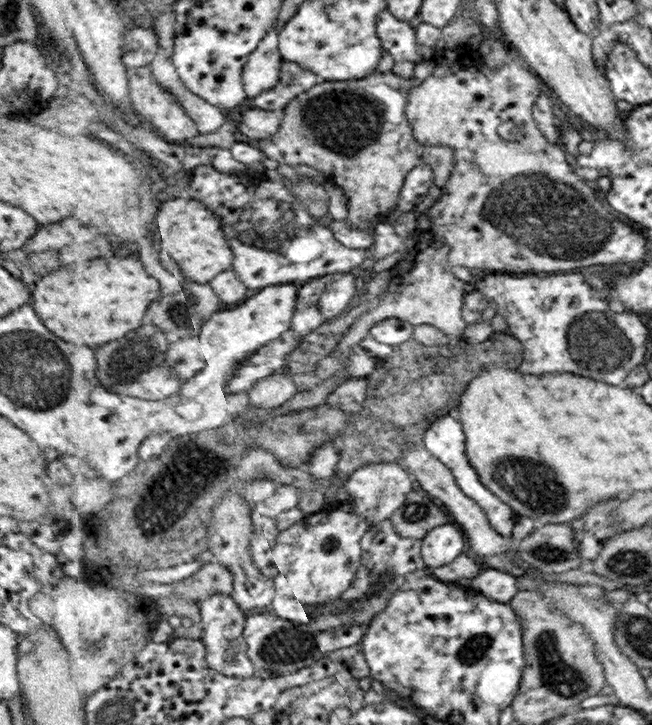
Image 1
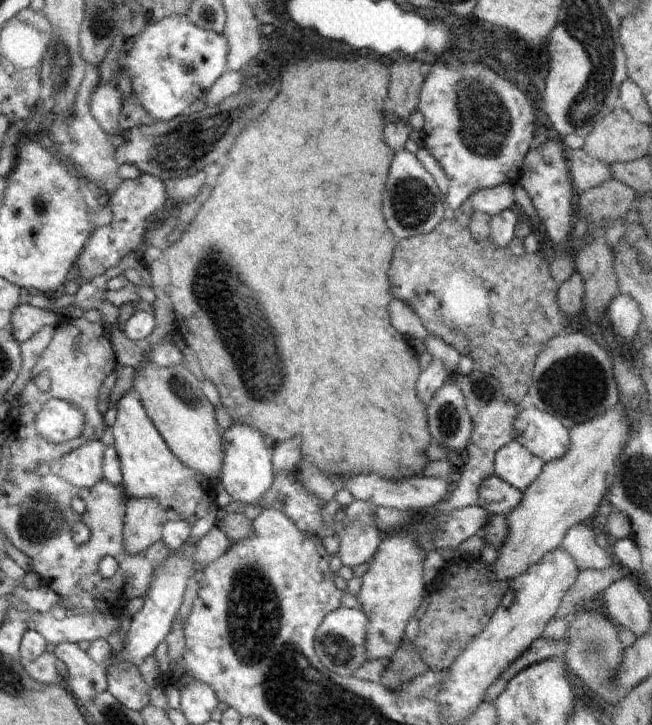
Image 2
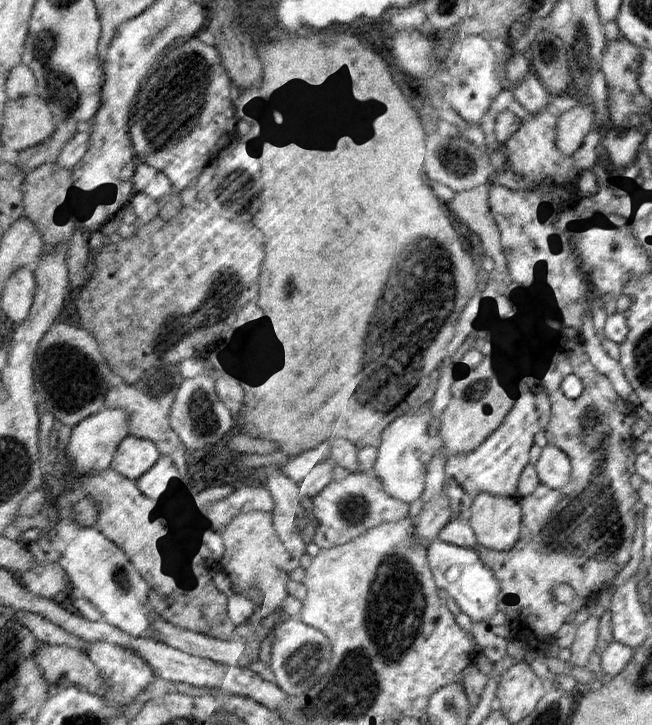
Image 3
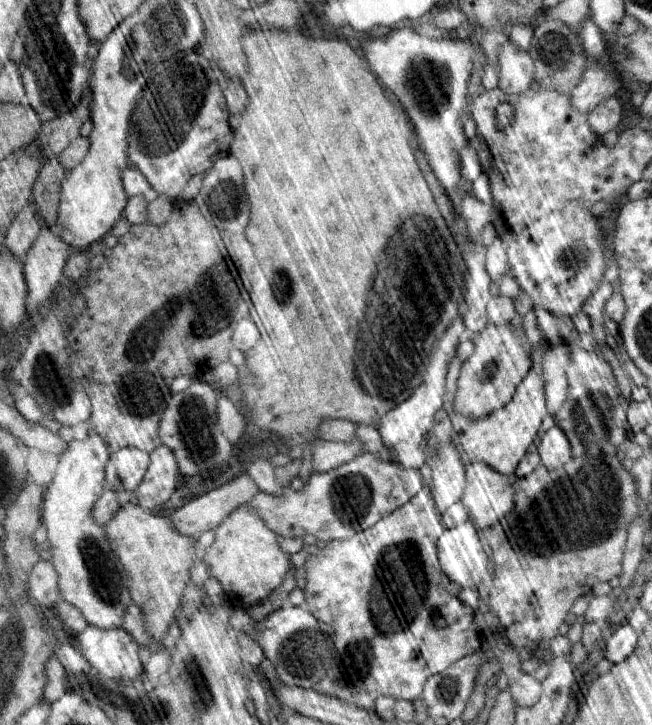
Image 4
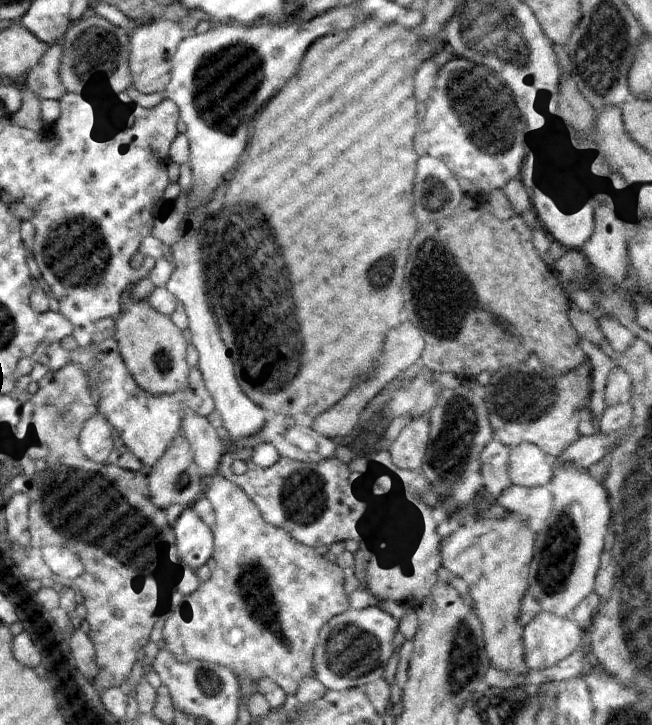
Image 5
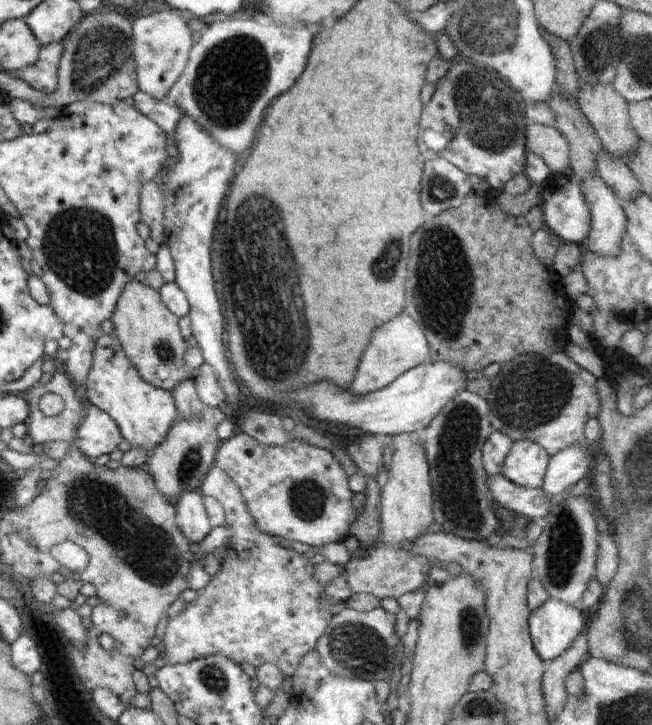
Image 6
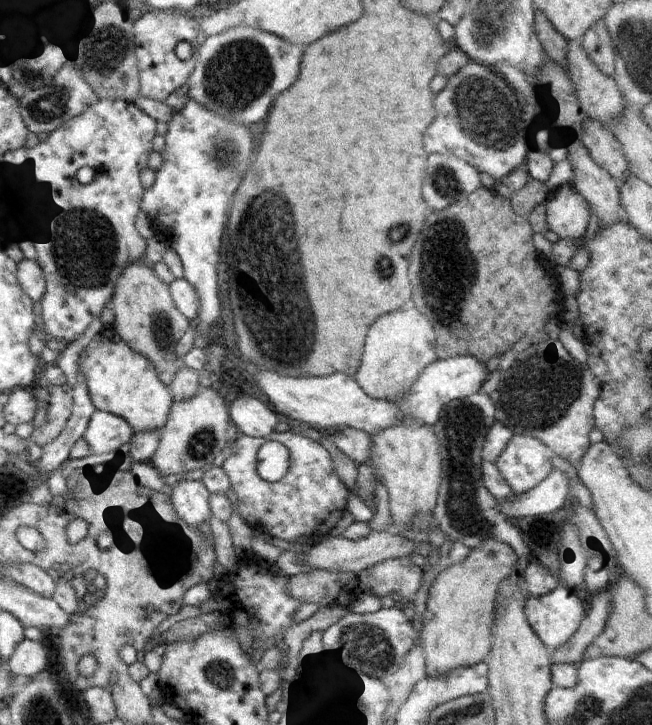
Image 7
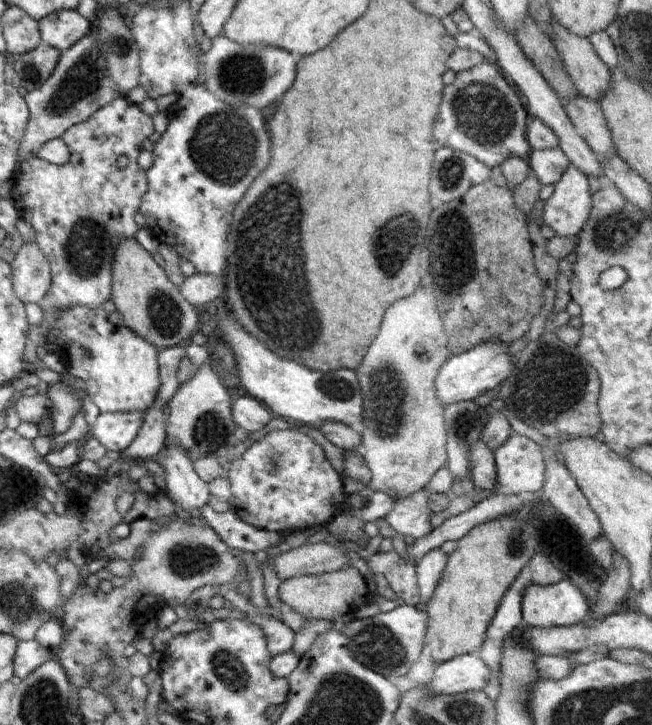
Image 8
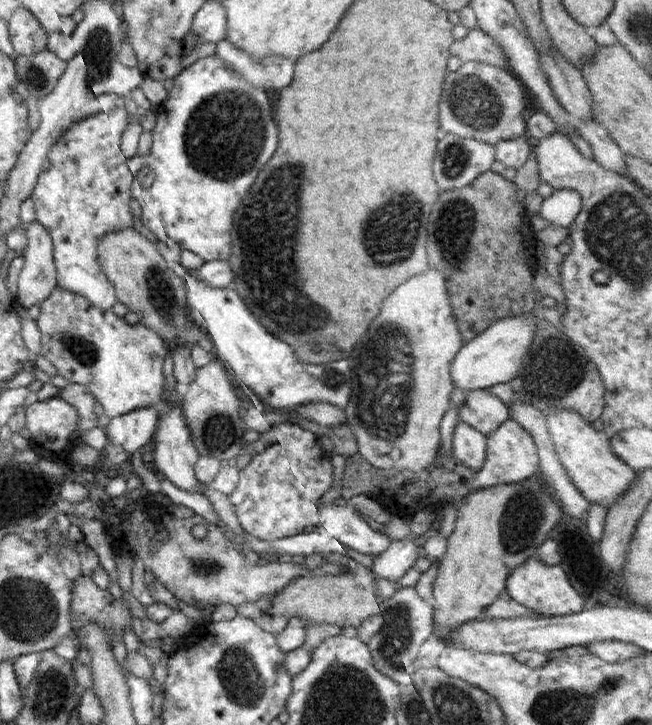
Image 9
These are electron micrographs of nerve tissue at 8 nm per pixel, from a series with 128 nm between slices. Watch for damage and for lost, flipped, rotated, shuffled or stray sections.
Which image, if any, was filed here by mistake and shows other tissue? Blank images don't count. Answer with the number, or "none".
1

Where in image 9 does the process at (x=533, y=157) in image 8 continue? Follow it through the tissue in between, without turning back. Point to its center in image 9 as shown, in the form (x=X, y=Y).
(x=622, y=230)

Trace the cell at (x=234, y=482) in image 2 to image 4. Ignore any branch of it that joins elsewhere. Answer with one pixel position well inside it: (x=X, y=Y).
(x=403, y=430)

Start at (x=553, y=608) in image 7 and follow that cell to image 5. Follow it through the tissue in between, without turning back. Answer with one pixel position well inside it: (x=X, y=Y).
(x=549, y=638)

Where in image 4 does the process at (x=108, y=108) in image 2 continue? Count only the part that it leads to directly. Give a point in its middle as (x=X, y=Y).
(x=516, y=68)

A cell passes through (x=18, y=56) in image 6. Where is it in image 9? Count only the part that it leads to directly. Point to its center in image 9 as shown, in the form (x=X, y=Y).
(x=27, y=35)

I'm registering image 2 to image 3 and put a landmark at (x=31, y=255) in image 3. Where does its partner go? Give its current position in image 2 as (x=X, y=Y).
(x=624, y=267)

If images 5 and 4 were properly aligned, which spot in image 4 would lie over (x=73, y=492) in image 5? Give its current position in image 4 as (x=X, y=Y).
(x=578, y=492)

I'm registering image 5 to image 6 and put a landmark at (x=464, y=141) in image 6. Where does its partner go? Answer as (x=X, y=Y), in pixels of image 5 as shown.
(x=464, y=141)

